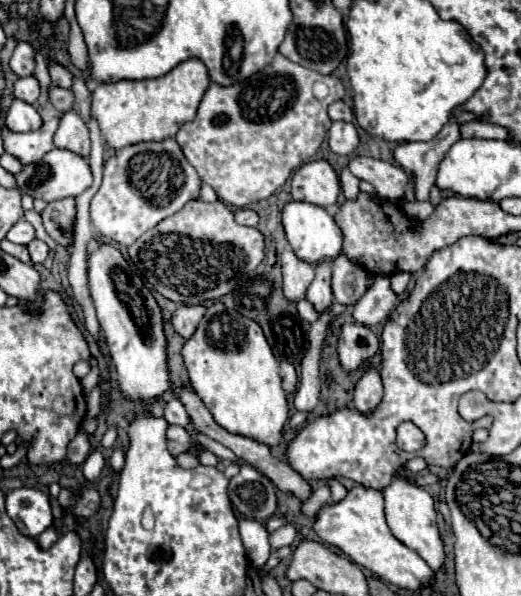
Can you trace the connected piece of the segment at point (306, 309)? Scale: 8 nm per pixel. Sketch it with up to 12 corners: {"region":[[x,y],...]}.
{"region":[[308,300],[298,304],[298,314],[306,322],[316,322],[314,306]]}

